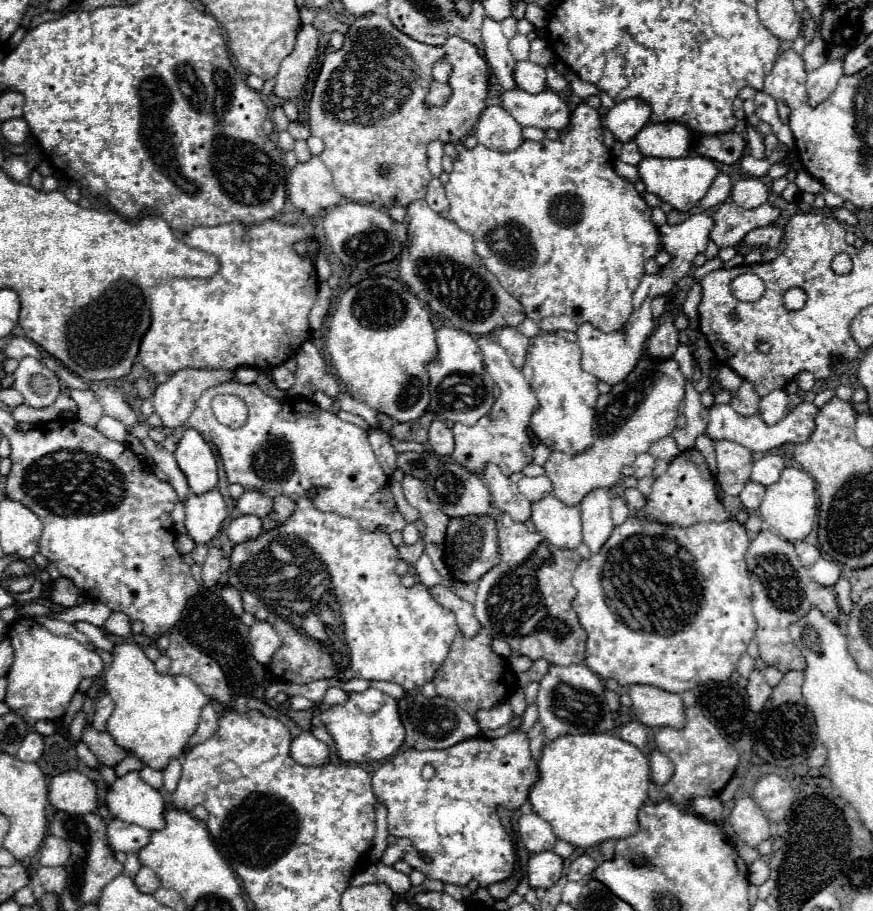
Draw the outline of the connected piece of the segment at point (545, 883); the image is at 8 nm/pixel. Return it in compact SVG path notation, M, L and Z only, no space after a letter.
M538 852L532 854L528 860L528 880L532 888L550 888L562 876L564 860L552 852Z

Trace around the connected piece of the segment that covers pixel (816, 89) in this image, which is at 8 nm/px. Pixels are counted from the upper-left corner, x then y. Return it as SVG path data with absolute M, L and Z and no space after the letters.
M826 60L818 70L808 72L806 78L806 92L808 104L818 106L822 104L834 90L838 80L842 78L842 60Z

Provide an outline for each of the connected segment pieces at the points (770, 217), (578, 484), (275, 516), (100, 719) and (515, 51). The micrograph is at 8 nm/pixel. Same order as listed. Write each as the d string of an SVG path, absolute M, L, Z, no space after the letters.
M724 202L714 212L714 228L710 232L710 240L716 242L718 248L736 248L744 242L746 234L754 228L764 228L776 222L778 208L770 208L770 204L762 204L754 210L746 210L736 206L734 202Z
M642 356L636 370L622 384L612 386L608 394L600 394L596 402L596 418L594 418L594 444L588 450L574 456L564 454L564 452L552 452L552 456L544 464L546 476L552 482L552 496L564 502L566 506L576 506L582 502L582 498L588 492L596 488L612 488L618 482L624 466L630 466L638 454L648 452L652 442L672 434L672 430L676 428L678 412L680 414L684 412L682 400L684 400L684 376L678 370L678 364L674 360L656 362Z
M276 496L276 498L274 498L274 508L272 508L272 512L270 512L270 518L272 518L274 522L282 524L282 522L288 520L288 516L290 516L294 510L296 510L296 502L294 502L292 498L288 498L288 496Z
M102 696L102 698L98 698L98 700L96 700L96 714L94 714L94 722L92 722L92 726L94 726L96 730L104 732L104 730L106 730L106 722L108 722L112 710L114 710L114 702L112 702L110 696Z
M516 34L509 44L511 54L516 61L528 60L528 50L530 50L530 42L528 38L522 34Z

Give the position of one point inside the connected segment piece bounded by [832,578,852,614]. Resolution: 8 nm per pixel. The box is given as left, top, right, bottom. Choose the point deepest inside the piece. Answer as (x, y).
(842, 588)

